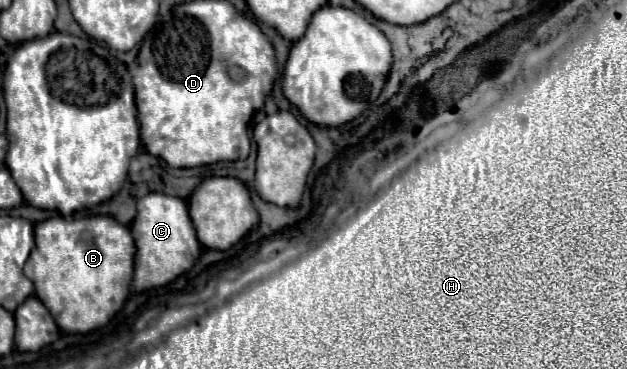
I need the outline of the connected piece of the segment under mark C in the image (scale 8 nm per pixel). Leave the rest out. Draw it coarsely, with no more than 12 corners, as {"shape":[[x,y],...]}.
{"shape":[[182,198],[138,200],[132,285],[166,286],[190,270],[200,242]]}

